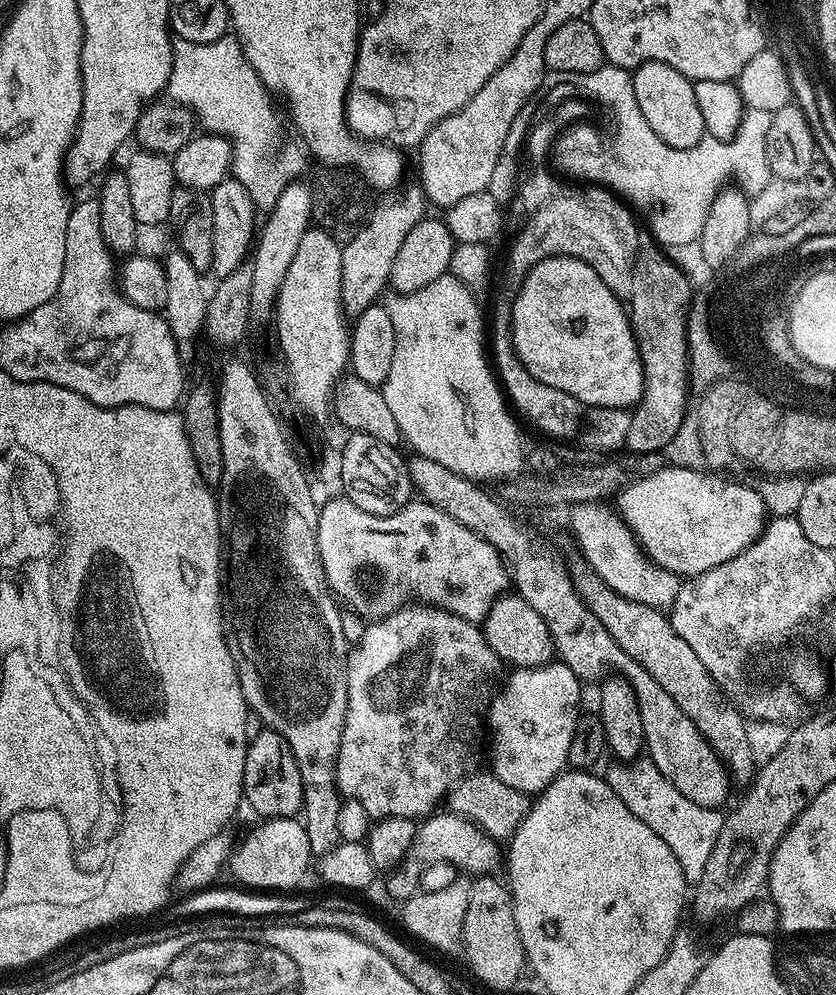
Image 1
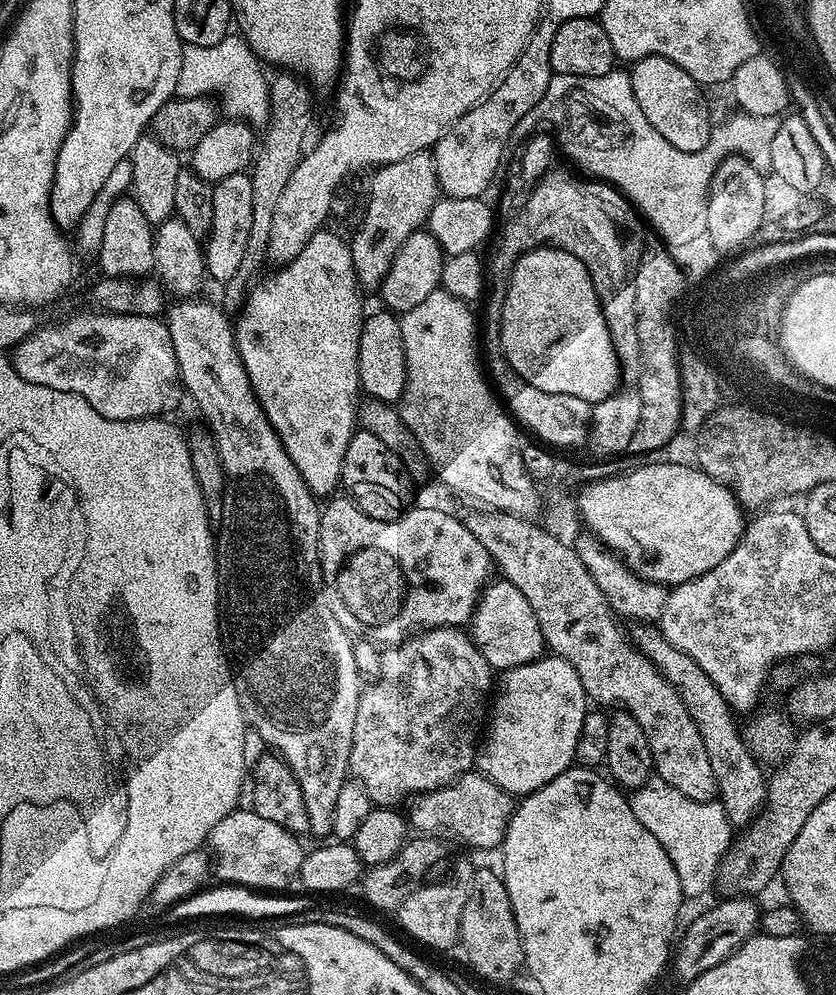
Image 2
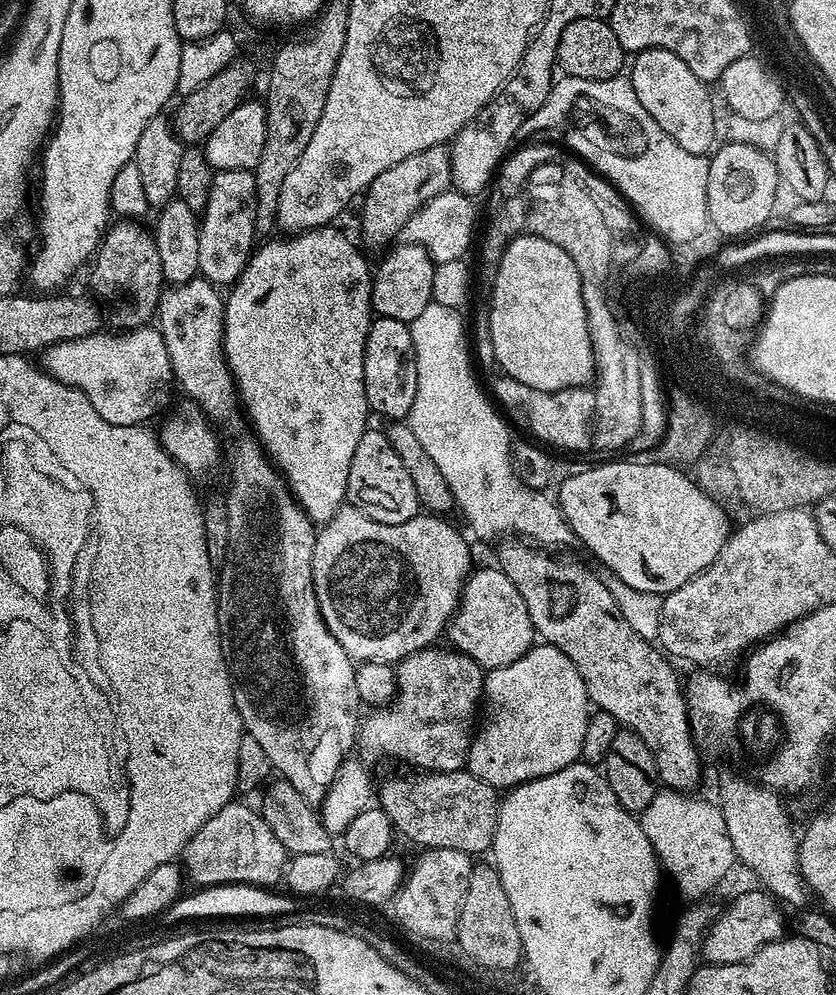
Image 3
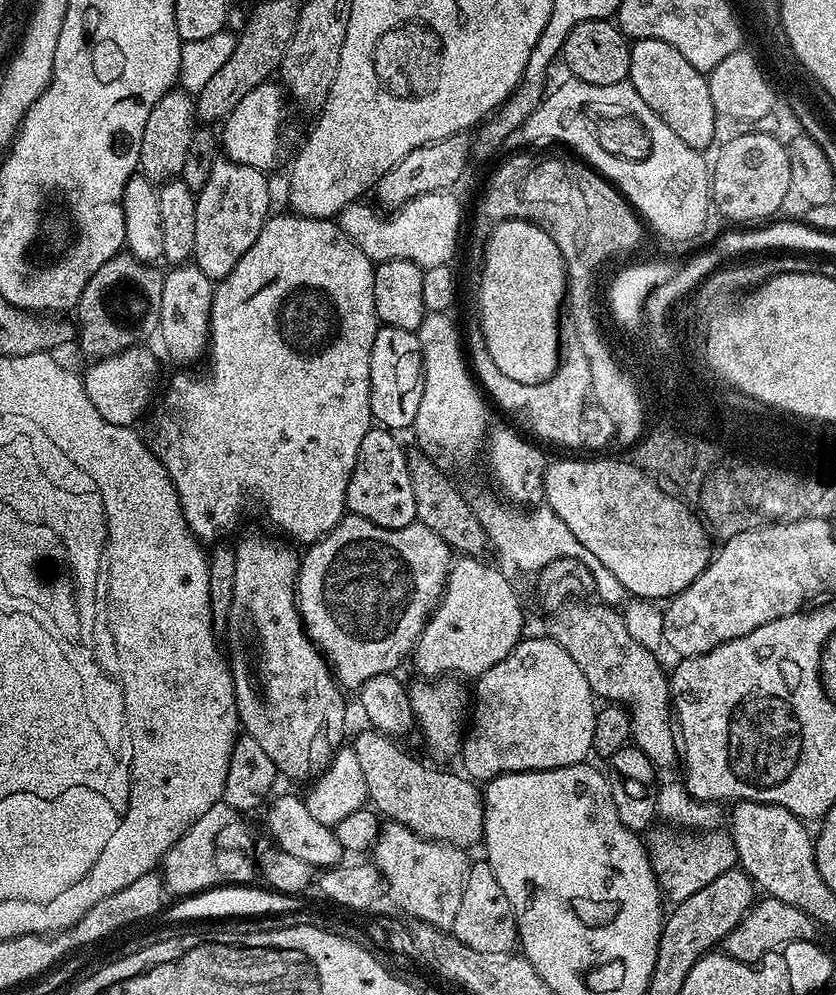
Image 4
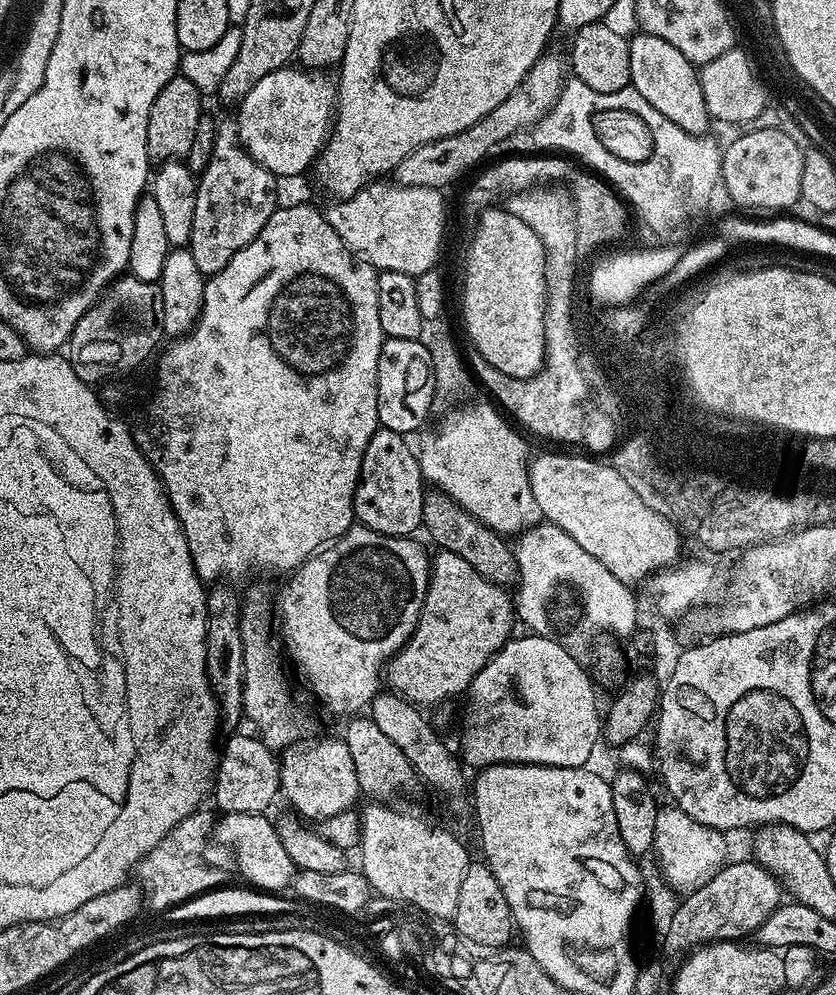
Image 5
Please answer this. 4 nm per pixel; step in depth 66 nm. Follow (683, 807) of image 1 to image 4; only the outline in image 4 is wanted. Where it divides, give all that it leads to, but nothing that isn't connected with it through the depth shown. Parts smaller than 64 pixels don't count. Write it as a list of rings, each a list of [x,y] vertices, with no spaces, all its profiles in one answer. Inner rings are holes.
[[[666,830],[651,831],[650,838],[647,837],[646,847],[652,869],[656,874],[656,881],[665,899],[677,904],[696,894],[703,886],[708,885],[720,873],[724,873],[733,867],[738,860],[736,849],[732,844],[729,835],[716,834],[706,838],[688,838],[686,836],[679,839],[670,836]]]

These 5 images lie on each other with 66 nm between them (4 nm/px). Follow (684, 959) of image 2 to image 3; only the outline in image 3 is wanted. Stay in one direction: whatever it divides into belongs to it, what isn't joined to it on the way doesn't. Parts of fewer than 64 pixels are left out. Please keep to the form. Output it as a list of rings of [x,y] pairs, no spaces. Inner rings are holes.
[[[763,890],[738,893],[729,902],[728,909],[713,919],[700,945],[700,956],[706,958],[708,964],[745,964],[762,946],[785,939],[786,916],[780,913],[779,907],[781,905]]]

